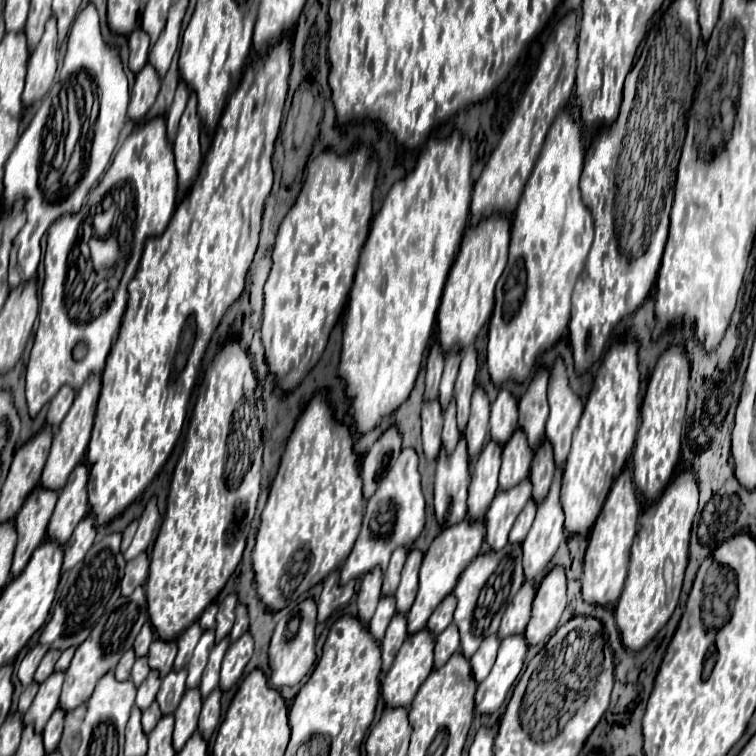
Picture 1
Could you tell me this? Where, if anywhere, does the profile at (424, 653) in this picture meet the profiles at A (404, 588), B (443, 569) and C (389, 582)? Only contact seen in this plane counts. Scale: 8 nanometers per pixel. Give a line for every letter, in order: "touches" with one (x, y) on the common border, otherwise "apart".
A: apart
B: touches (418, 631)
C: apart

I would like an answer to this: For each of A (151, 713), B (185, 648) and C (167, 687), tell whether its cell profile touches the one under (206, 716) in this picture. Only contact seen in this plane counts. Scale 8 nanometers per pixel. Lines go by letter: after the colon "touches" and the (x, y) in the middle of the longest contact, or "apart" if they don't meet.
A: apart
B: apart
C: apart

